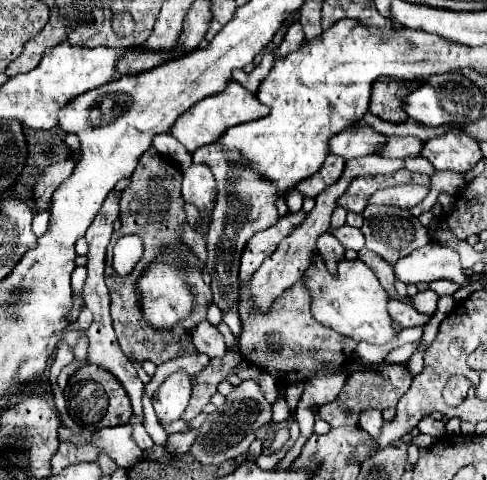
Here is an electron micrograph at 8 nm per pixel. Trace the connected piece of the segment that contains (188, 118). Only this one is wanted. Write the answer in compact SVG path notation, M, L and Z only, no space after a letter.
M231 79L227 87L225 87L225 91L211 95L211 97L199 101L199 103L195 103L195 107L191 107L191 111L187 111L187 115L183 115L183 119L177 119L175 127L171 127L171 135L175 139L179 139L185 145L187 151L193 153L195 149L199 149L203 145L215 143L229 127L261 119L267 113L269 113L269 109L263 107L251 91L247 91L237 81Z

